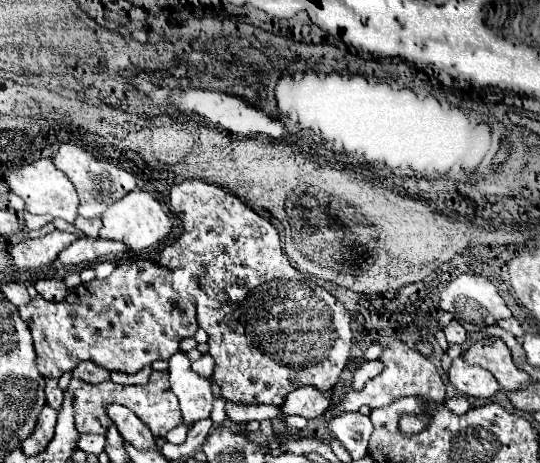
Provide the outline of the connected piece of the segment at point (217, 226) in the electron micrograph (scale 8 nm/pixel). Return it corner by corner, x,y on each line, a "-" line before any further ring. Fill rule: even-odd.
187,180
171,188
169,200
177,218
183,222
183,232
173,244
161,250
159,264
169,270
187,270
197,278
197,322
209,334
209,354
215,360
213,378
223,388
223,398
245,406
283,406
287,394
301,386
315,386
321,392
329,392
345,370
351,352
353,336
345,306
289,264
277,228
237,196
215,184
-
225,314
235,314
237,324
225,326

